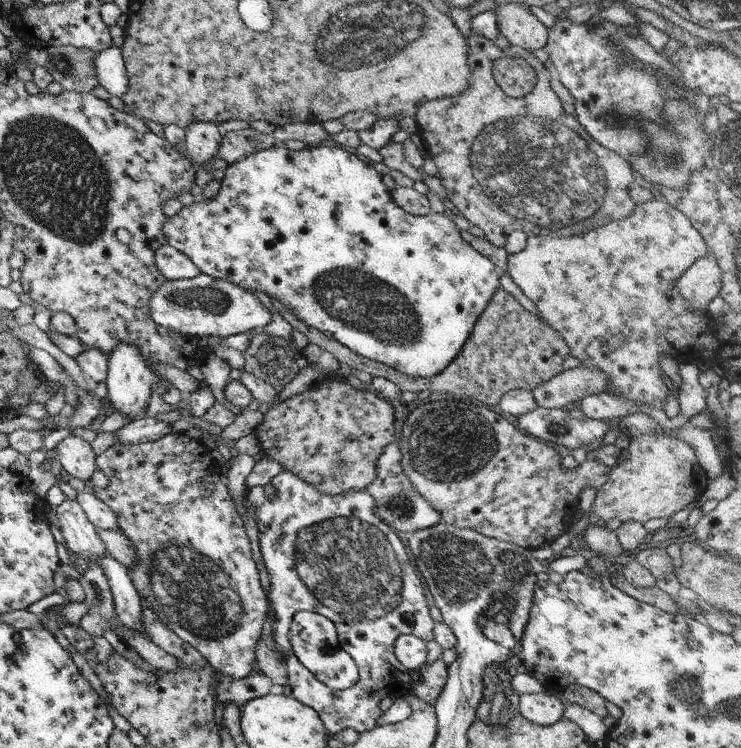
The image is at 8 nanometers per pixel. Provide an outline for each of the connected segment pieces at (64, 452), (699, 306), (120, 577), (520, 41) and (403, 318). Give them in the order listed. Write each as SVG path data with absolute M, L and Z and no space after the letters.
M71 434L63 438L52 450L53 456L49 458L49 462L57 460L67 474L81 482L89 479L95 470L96 456L89 443L80 437Z
M710 254L697 258L676 280L675 288L693 312L706 312L707 304L717 295L724 277L716 259Z
M101 556L99 566L107 578L111 598L113 598L115 617L119 626L144 635L141 624L142 611L139 594L128 578L127 569L110 556Z
M497 1L494 13L499 34L509 44L519 46L529 52L537 48L544 48L547 31L543 24L533 16L532 8L525 4Z
M332 142L319 144L315 148L306 146L298 151L275 144L271 148L249 154L243 160L237 160L237 164L228 164L220 180L217 196L209 200L199 197L197 202L182 206L175 216L165 217L161 232L165 234L167 245L185 254L195 267L199 268L200 273L237 284L251 293L263 292L276 298L285 308L291 310L291 314L297 316L297 320L301 320L309 328L316 328L319 332L331 332L332 338L351 352L413 378L437 376L453 357L459 354L477 318L500 287L496 266L463 241L459 235L460 230L451 221L448 213L429 212L425 216L406 213L394 203L390 192L381 182L381 175L371 165L366 165L357 156Z

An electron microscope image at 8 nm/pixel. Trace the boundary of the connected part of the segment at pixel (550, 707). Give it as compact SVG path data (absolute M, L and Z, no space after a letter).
M550 692L518 695L519 715L539 726L549 726L563 717L564 704Z

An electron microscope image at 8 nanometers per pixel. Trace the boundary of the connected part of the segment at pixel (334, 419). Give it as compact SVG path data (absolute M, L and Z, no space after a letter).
M334 376L320 379L307 390L275 403L262 415L254 436L261 454L280 464L283 471L296 474L299 480L311 484L321 494L339 496L353 490L365 491L373 482L381 450L386 444L397 442L393 429L394 412L395 408L391 408L389 401L363 388L353 390L349 384L341 382L341 377Z

